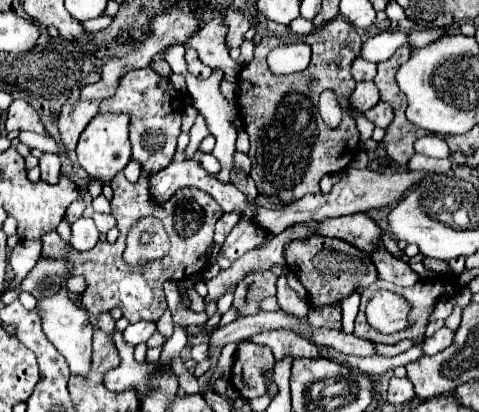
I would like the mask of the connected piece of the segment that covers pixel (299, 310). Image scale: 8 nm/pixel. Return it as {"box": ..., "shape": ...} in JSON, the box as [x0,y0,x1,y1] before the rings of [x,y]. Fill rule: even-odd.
{"box":[277,275,309,319],"shape":[[[281,275],[277,279],[277,301],[281,305],[281,309],[289,315],[295,315],[297,319],[307,319],[307,313],[309,313],[309,305],[303,297],[299,297],[289,285],[287,285],[287,277]]]}

